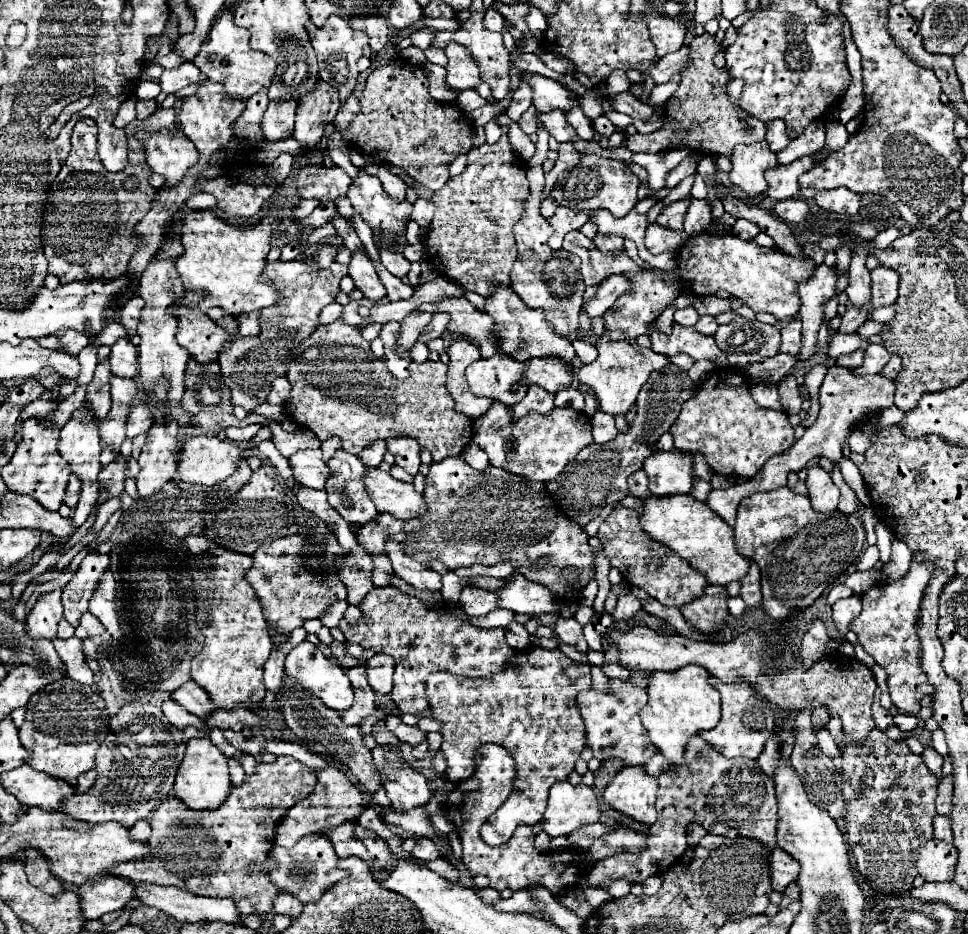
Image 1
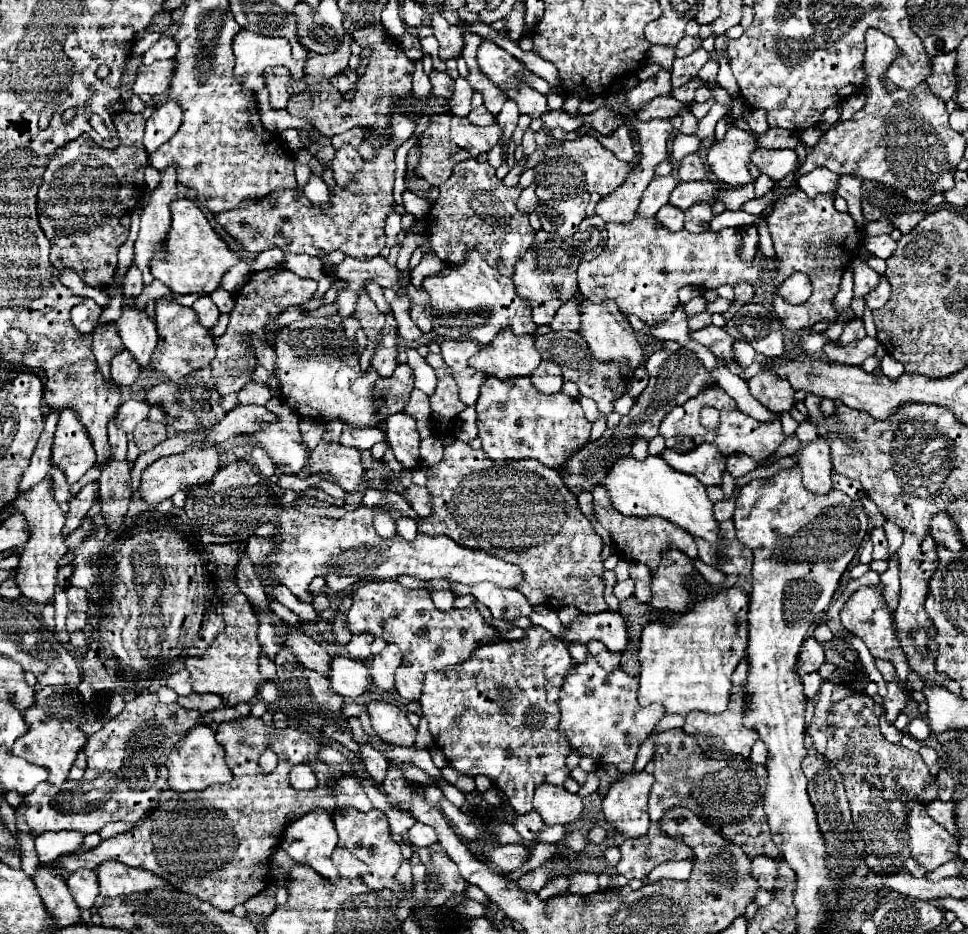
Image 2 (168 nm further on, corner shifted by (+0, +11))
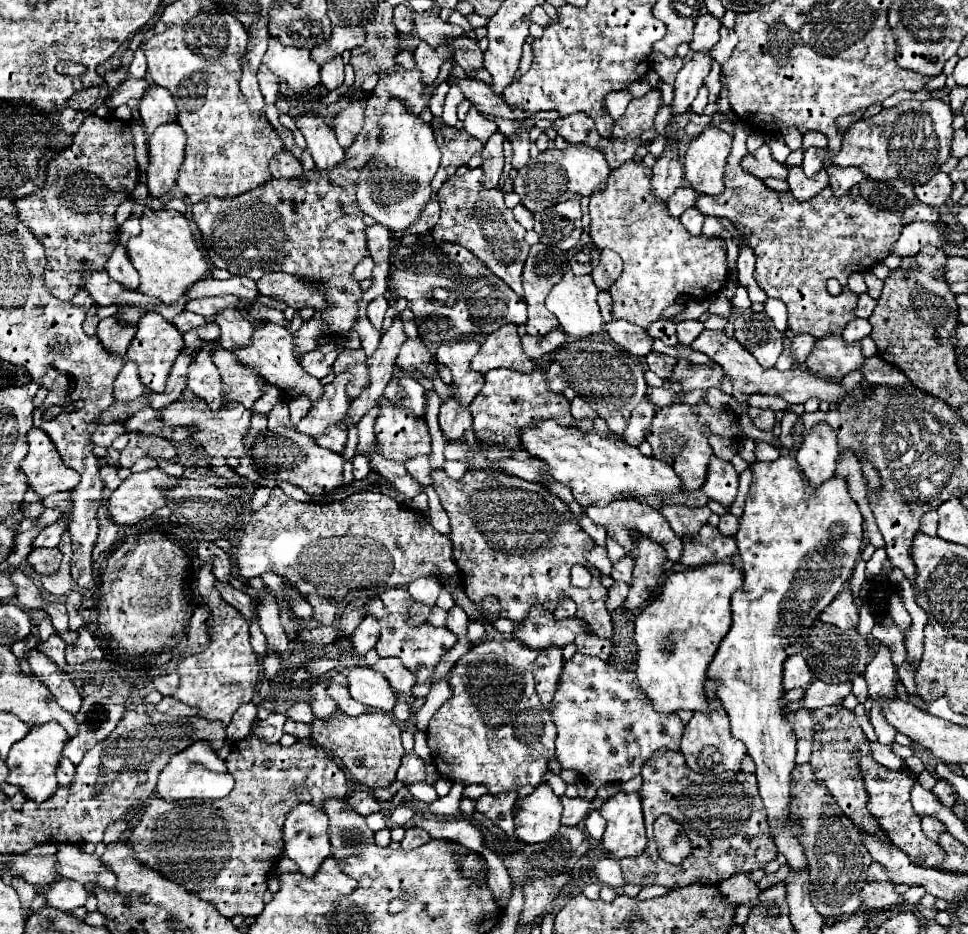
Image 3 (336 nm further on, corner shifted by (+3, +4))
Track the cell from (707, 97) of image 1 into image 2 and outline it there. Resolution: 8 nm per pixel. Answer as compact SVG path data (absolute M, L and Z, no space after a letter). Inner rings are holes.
M684 37L676 47L676 57L683 58L692 54L694 49L698 49L698 39L696 37Z

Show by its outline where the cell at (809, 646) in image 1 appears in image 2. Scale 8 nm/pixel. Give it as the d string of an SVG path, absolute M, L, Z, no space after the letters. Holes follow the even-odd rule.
M806 637L806 641L802 643L802 649L798 653L798 675L806 675L806 673L814 673L820 669L820 665L824 663L824 649L820 647L820 643L814 637Z

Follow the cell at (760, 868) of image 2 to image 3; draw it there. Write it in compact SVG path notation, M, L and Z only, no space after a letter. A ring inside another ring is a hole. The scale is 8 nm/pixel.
M739 872L727 880L723 880L719 884L719 890L727 896L727 902L741 906L741 904L749 904L749 906L757 906L759 904L759 886L757 882L753 882L749 878L749 874Z

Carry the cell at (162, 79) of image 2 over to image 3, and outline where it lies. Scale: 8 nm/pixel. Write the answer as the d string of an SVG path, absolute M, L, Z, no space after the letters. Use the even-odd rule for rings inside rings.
M127 78L121 82L121 86L113 92L113 98L107 102L109 108L117 108L121 104L127 104L127 100L131 98L137 98L143 96L147 90L149 90L149 80L147 78L141 78L141 80L135 80L135 78Z

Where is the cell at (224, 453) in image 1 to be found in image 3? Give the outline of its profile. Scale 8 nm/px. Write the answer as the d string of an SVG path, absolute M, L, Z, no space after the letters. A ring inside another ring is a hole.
M159 466L131 474L109 496L109 516L117 524L137 524L141 518L149 518L157 508L167 506L167 494L175 480Z

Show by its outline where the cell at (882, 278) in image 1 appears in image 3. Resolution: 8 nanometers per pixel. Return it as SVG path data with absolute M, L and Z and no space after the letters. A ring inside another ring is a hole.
M861 294L861 296L859 296L859 304L857 304L855 314L857 314L859 318L869 318L871 312L875 310L875 306L877 306L877 300L875 300L875 298L871 298L869 294Z

